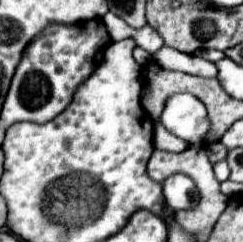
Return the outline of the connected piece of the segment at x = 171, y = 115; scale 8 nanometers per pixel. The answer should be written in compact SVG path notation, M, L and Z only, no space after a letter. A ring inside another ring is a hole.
M187 93L173 95L157 121L163 123L169 133L185 139L195 147L205 145L205 137L211 131L207 109L203 103L199 103L199 99Z

